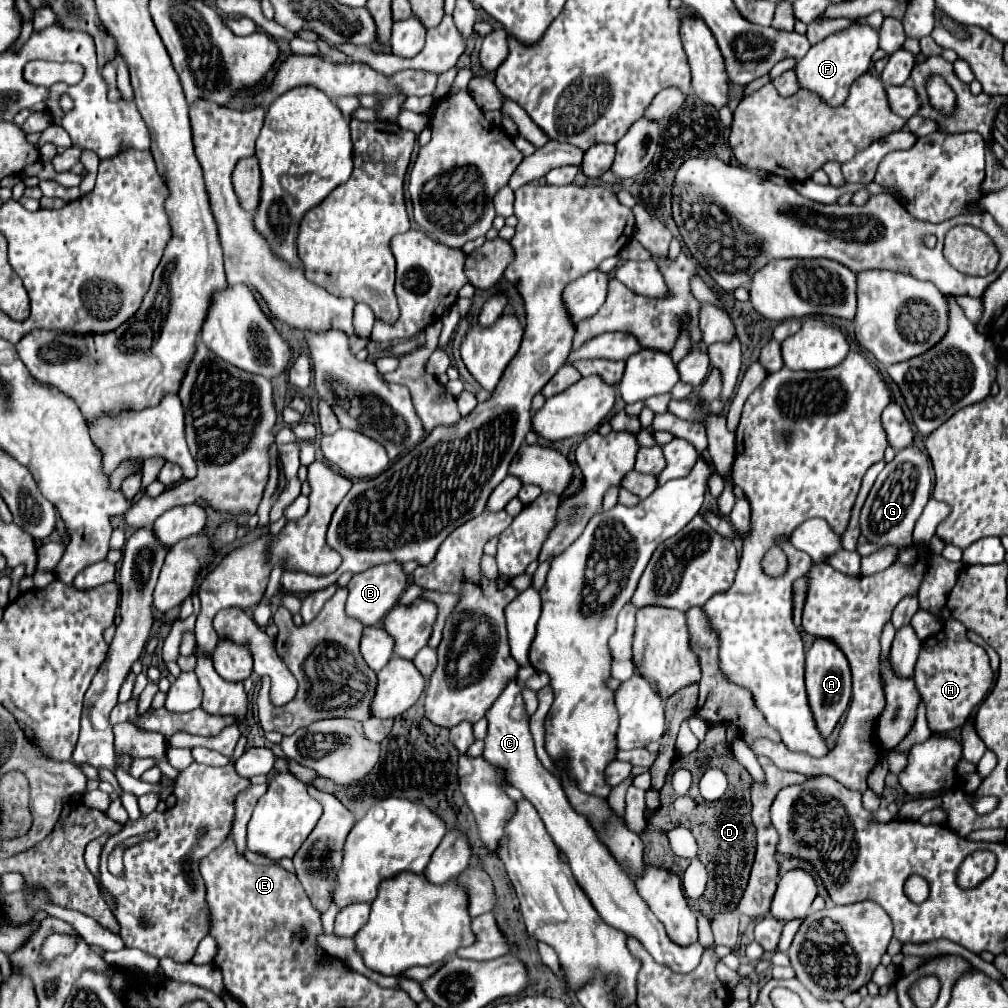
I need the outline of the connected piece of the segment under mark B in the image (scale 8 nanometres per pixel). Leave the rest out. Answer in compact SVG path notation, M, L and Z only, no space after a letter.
M376 565L376 569L358 573L348 583L350 595L346 603L346 615L352 619L358 619L362 625L376 625L394 607L404 587L406 587L406 575L402 573L402 565Z

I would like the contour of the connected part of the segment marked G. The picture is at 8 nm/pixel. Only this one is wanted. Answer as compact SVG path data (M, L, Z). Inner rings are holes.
M910 445L896 453L896 457L886 463L878 475L864 507L860 513L862 535L876 545L890 543L894 547L904 547L912 543L912 529L922 515L932 493L932 475L930 475L930 457L924 449Z

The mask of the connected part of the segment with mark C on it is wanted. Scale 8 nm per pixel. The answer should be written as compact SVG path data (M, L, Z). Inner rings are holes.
M510 679L506 683L506 687L498 695L498 699L486 711L486 719L488 719L488 735L484 739L484 743L486 743L484 753L482 753L484 759L496 767L506 769L510 785L520 789L524 793L524 797L536 807L536 811L540 813L556 847L566 855L574 879L584 889L584 893L588 895L588 899L592 901L592 905L600 913L600 917L614 929L640 941L644 945L644 949L654 957L656 963L666 965L676 973L690 973L700 963L704 947L700 943L682 947L682 945L676 945L666 935L664 925L656 919L656 915L648 909L646 901L638 895L634 881L616 863L614 855L600 841L600 837L594 831L594 827L590 825L590 821L584 815L574 811L574 807L570 805L558 779L542 767L542 763L538 761L536 751L534 751L534 739L528 729L528 715L526 715L524 701L522 701L522 689L516 683L516 679Z

